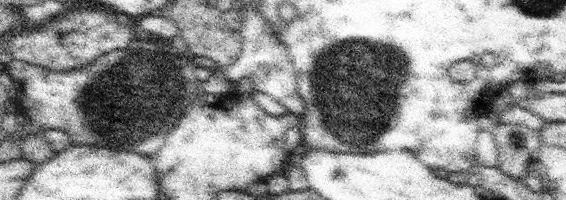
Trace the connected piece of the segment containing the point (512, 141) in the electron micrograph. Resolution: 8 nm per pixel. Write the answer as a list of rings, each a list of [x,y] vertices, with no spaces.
[[[495,122],[492,130],[496,135],[499,159],[497,167],[512,178],[524,179],[528,161],[539,156],[540,133],[525,124]]]

